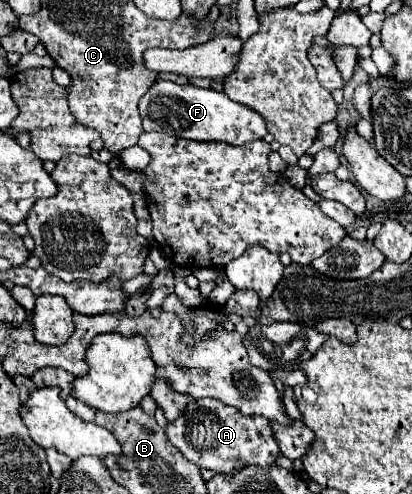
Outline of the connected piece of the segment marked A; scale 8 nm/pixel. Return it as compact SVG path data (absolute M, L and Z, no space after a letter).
M207 397L187 405L181 417L167 425L165 435L183 453L183 457L197 467L211 469L215 473L231 473L247 465L269 467L275 463L275 457L281 455L271 423L265 417L245 417L237 413L237 409Z

